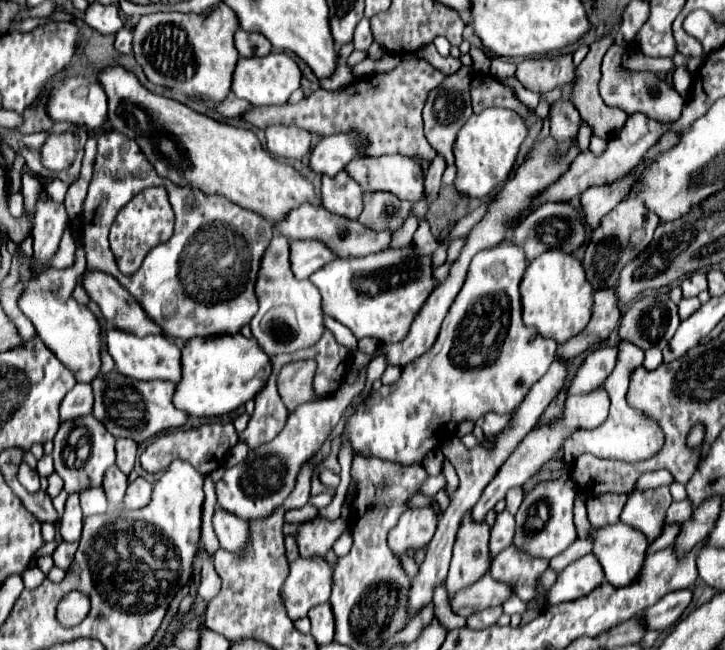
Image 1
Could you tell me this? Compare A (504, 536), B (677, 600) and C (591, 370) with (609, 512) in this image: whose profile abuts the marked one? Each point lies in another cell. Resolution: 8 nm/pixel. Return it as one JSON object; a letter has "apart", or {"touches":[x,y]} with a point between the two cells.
{"A":"apart","B":"apart","C":"apart"}

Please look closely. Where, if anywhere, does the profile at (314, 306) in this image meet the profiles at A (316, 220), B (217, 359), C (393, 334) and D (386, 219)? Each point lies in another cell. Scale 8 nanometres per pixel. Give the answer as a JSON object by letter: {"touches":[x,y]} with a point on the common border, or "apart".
{"A":{"touches":[282,235]},"B":{"touches":[260,347]},"C":{"touches":[319,294]},"D":"apart"}

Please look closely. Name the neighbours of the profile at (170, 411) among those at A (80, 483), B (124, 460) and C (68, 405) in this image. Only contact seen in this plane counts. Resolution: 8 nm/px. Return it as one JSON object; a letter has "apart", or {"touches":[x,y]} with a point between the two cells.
{"A":{"touches":[103,426]},"B":{"touches":[130,439]},"C":{"touches":[93,398]}}

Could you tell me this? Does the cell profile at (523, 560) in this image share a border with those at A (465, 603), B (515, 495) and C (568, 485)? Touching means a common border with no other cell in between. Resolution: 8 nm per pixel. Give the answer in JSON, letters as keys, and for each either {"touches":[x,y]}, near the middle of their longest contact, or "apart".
{"A":{"touches":[503,581]},"B":"apart","C":{"touches":[530,554]}}

